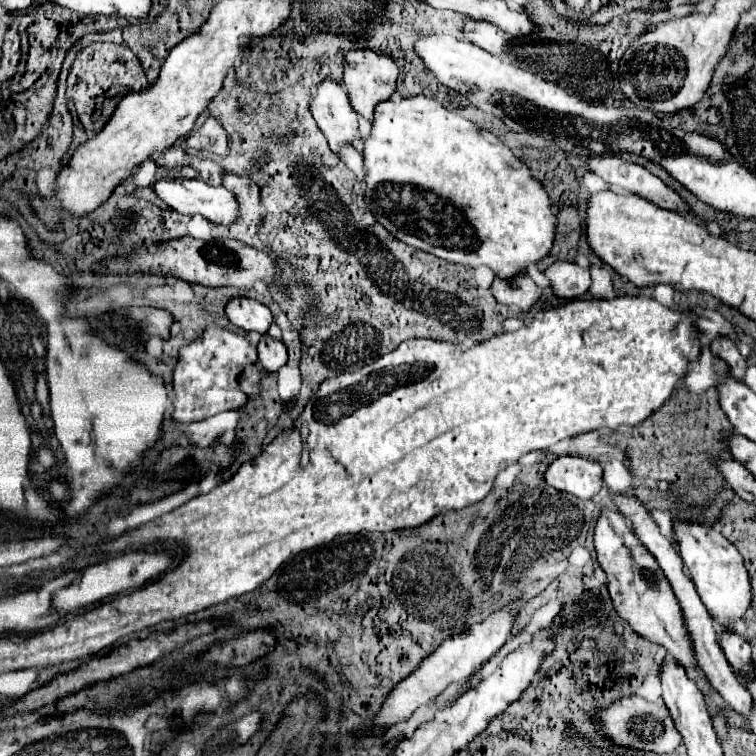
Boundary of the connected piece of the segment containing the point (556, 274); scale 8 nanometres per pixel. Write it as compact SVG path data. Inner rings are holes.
M554 262L544 270L556 298L572 300L586 294L590 286L590 272L574 262Z

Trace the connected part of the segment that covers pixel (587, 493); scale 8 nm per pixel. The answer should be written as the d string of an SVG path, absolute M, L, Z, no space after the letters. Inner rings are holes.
M560 456L552 460L544 472L544 480L548 486L560 492L568 492L586 500L600 492L602 468L596 462L578 456Z

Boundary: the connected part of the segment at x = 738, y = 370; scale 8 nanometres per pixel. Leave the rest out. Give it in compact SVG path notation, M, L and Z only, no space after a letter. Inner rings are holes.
M718 336L716 340L712 340L710 350L712 350L712 354L718 354L722 360L726 360L730 364L730 368L734 368L734 376L744 378L746 358L740 354L738 344L730 336Z

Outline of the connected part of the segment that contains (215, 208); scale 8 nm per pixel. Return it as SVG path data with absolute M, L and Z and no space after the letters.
M160 178L154 184L150 184L150 188L176 212L180 214L200 214L210 222L216 224L230 224L236 220L236 200L234 194L230 190L226 190L224 186L210 186L204 180L188 180L188 178Z

